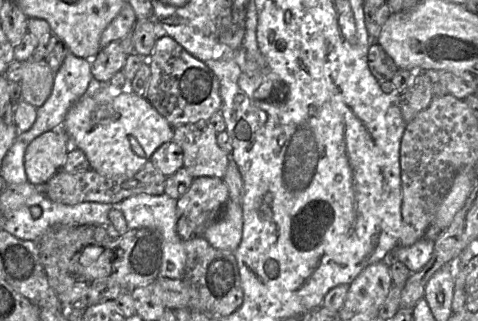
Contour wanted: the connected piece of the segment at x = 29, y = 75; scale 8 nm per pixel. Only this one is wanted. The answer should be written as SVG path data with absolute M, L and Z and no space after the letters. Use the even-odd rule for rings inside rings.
M30 59L24 62L20 80L22 99L36 108L45 103L54 85L55 74L46 61Z

